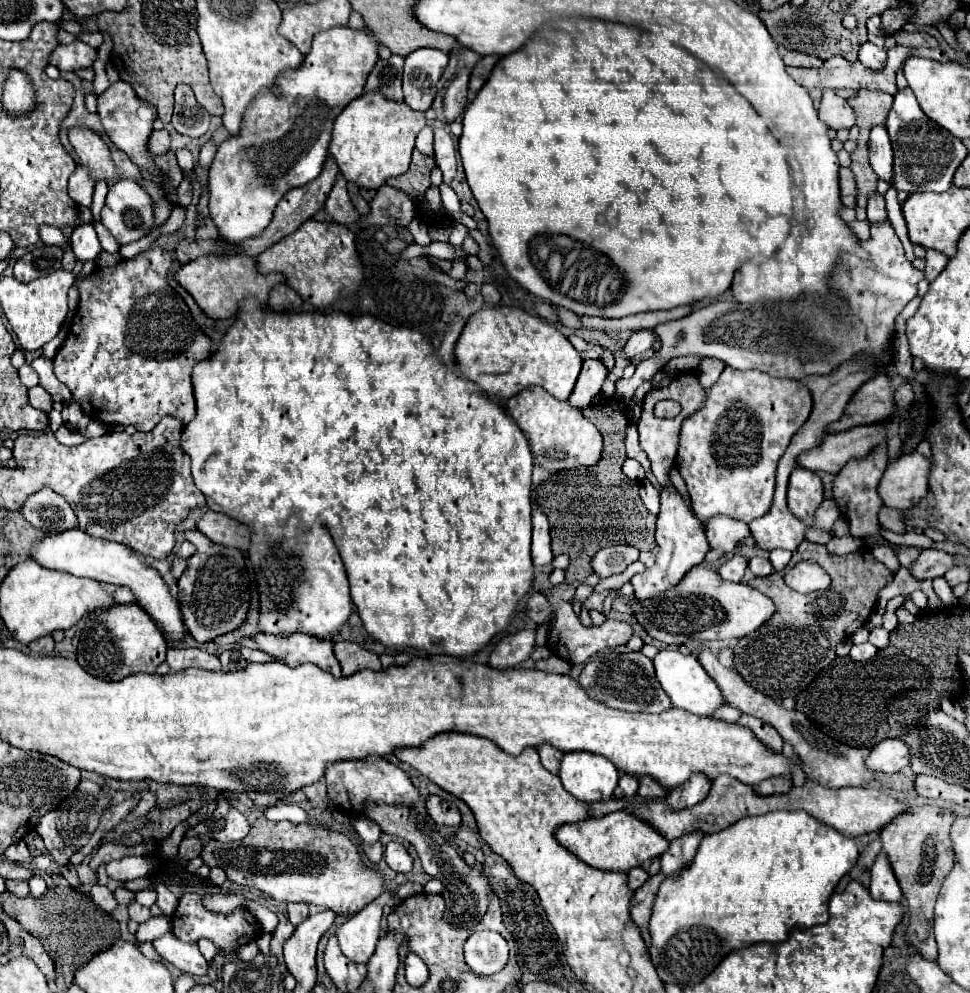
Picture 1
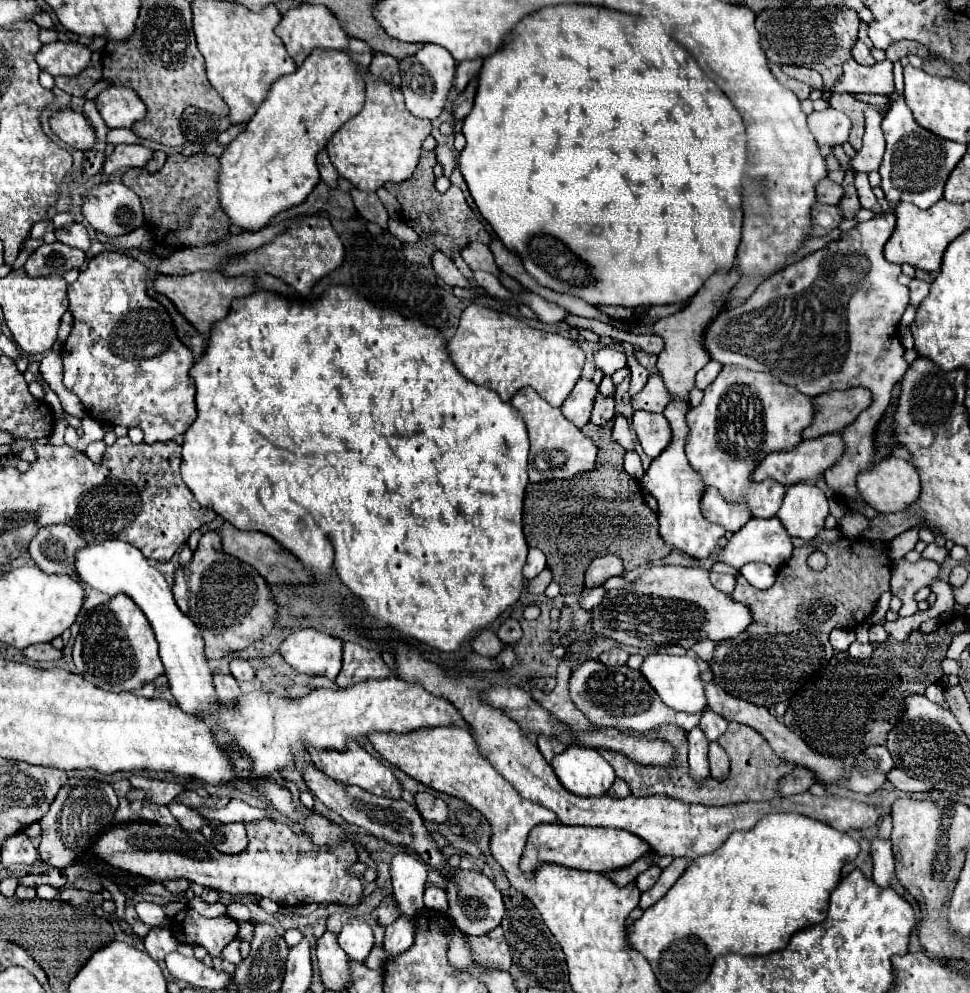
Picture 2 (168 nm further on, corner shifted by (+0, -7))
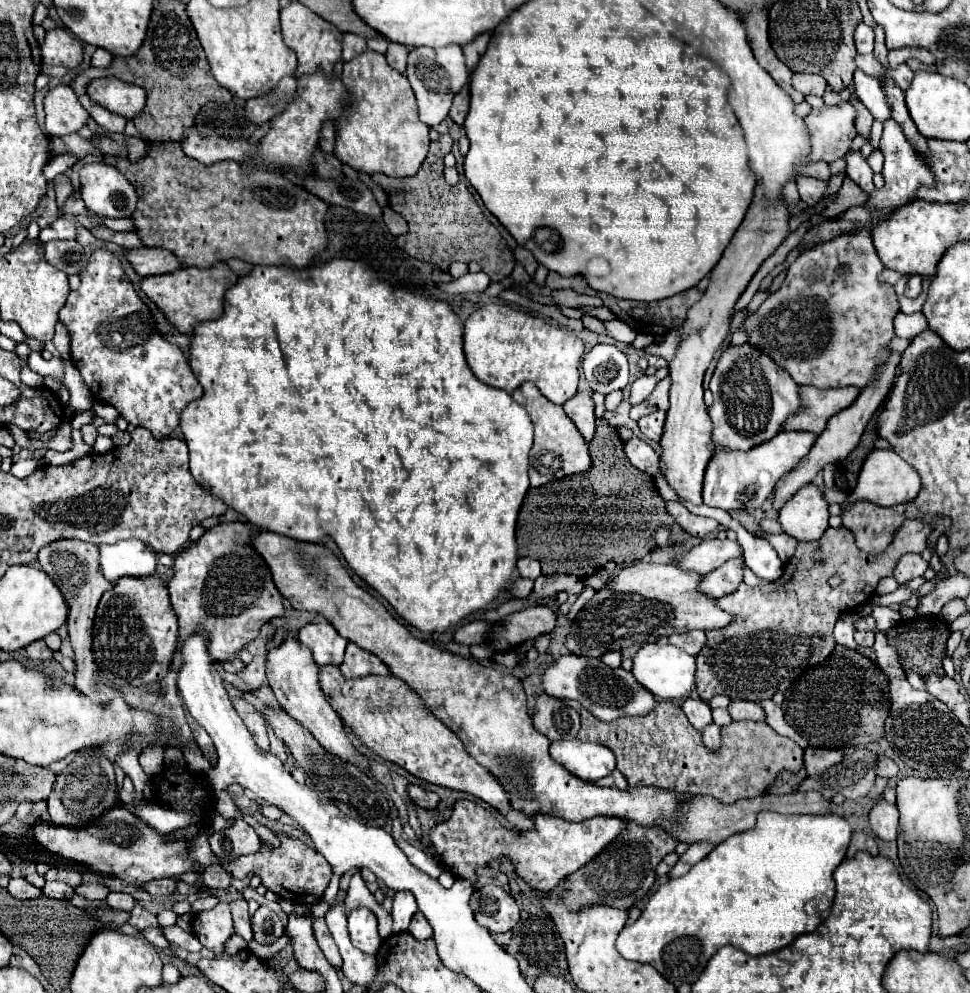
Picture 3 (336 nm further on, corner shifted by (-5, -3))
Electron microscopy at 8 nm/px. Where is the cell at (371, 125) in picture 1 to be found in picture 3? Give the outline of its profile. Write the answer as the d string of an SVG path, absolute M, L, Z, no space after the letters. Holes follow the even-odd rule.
M368 49L360 57L344 63L342 81L356 97L356 103L336 123L334 155L370 177L374 173L388 177L416 175L428 153L430 127L418 119L416 99L408 79L394 71L384 55Z

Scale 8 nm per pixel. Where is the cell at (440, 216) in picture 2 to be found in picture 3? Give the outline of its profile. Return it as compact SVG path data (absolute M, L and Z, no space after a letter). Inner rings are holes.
M440 135L438 141L430 143L428 157L424 159L420 171L414 177L394 179L386 175L374 175L372 179L384 187L388 193L390 207L400 213L410 229L406 235L398 237L398 247L420 259L438 265L440 269L448 269L452 261L470 263L476 261L484 273L490 275L492 281L506 279L514 269L514 257L508 249L506 241L502 239L500 231L486 219L482 209L478 207L476 199L472 197L470 189L464 183L448 185L444 181L442 169L444 169L444 155L452 149L452 135Z

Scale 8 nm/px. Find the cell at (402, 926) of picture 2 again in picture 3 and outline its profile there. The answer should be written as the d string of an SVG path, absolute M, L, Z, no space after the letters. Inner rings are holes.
M420 911L412 917L410 927L408 927L408 933L410 933L414 939L418 939L418 941L432 937L432 927L430 927L430 923L426 921L426 917L424 917Z

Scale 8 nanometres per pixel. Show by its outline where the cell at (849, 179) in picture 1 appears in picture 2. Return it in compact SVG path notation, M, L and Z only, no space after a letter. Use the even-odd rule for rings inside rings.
M825 177L825 179L821 179L821 183L817 183L815 195L817 195L817 203L837 205L843 197L843 189L841 189L841 185L837 185Z

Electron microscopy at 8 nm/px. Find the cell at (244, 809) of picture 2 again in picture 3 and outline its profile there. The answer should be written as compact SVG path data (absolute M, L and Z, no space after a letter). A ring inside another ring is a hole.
M150 801L136 807L134 813L160 833L184 829L184 827L188 827L188 823L192 823L190 811L174 811L170 807L160 807L160 805L154 805Z

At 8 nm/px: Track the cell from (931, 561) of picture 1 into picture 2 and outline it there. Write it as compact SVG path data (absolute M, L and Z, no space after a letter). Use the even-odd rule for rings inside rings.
M899 559L893 563L891 593L903 601L899 609L899 617L911 617L917 613L917 603L913 595L921 587L927 587L937 577L939 577L939 565L927 559L919 559L915 563Z

